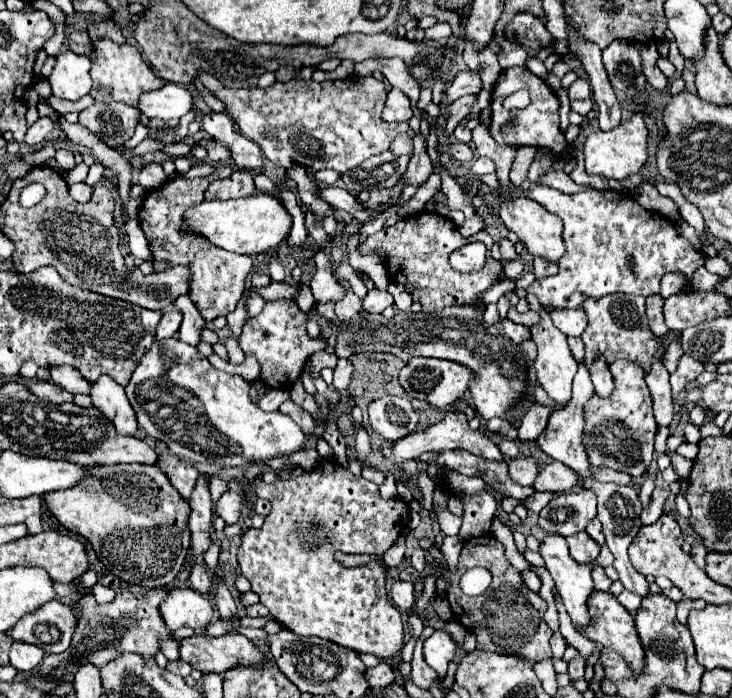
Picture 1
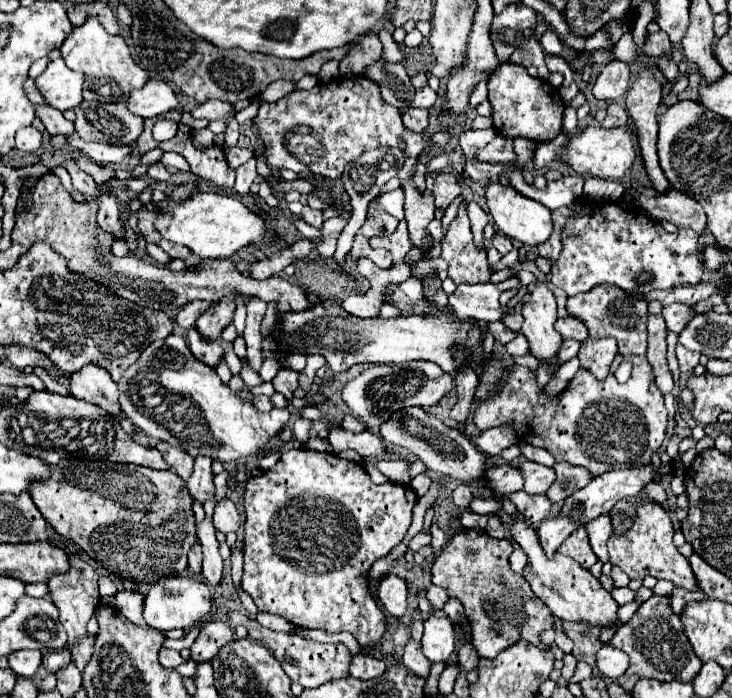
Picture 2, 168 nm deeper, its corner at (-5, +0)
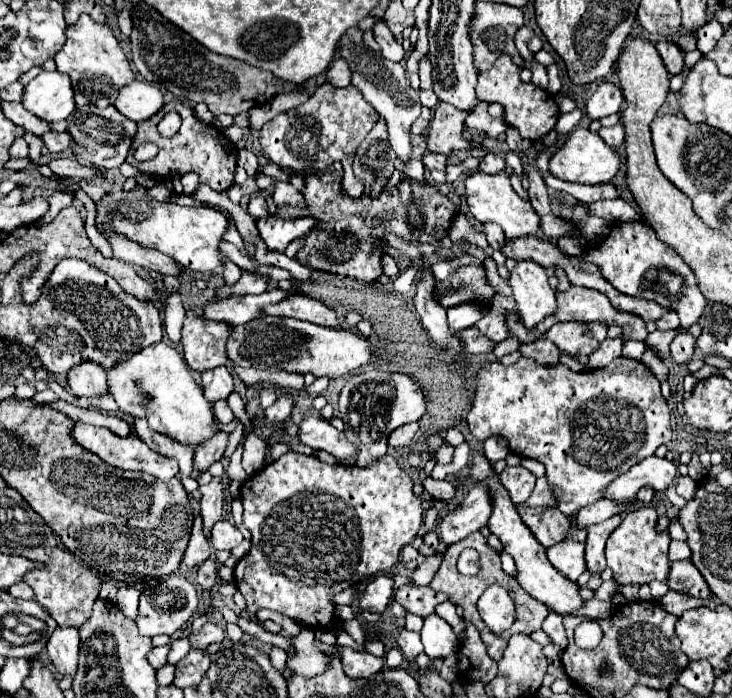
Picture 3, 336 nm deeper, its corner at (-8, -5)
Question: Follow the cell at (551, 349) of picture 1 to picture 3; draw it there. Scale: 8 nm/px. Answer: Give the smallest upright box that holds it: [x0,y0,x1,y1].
[509,261,557,331]

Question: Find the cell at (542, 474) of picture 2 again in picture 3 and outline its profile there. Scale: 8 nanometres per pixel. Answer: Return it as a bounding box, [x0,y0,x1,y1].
[501,465,537,505]

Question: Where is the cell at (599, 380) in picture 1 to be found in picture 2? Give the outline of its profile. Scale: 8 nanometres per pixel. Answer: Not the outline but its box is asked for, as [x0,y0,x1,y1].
[578,338,618,380]

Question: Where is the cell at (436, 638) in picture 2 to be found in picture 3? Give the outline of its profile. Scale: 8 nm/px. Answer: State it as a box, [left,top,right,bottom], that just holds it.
[421,615,457,661]

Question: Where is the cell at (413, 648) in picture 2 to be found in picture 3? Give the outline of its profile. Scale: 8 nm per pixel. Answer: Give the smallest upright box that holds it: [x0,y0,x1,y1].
[397,631,423,661]

